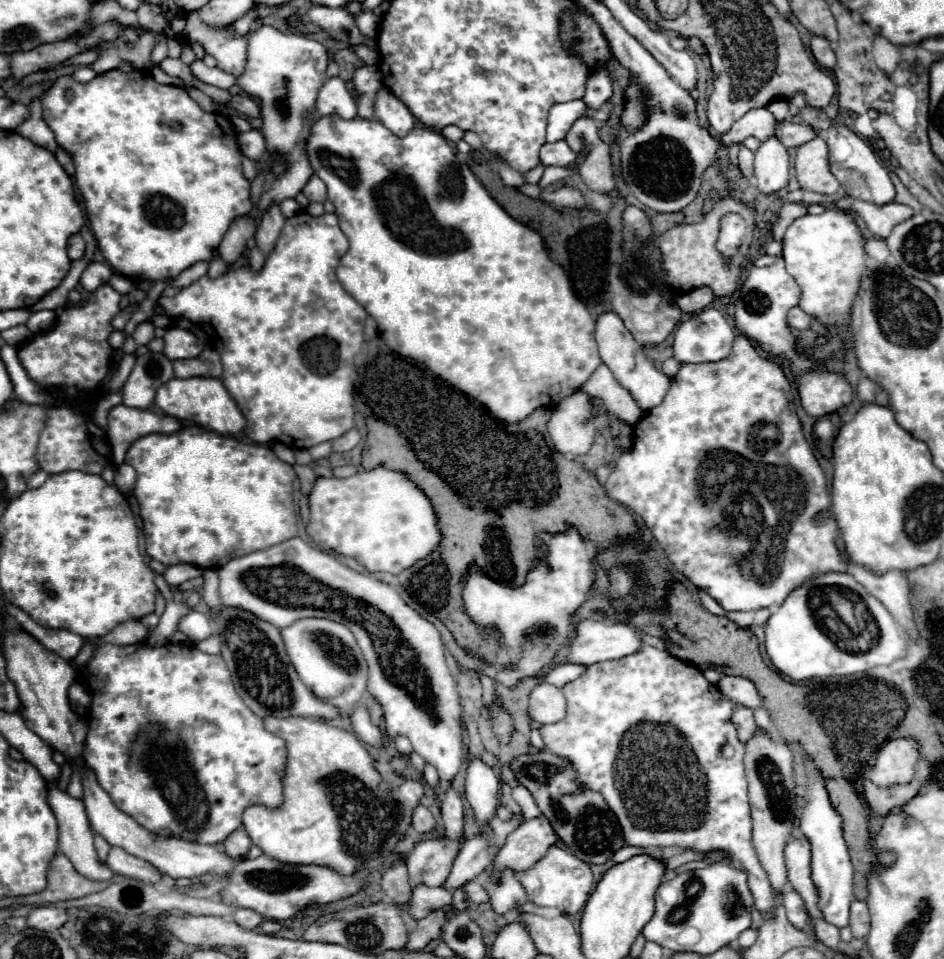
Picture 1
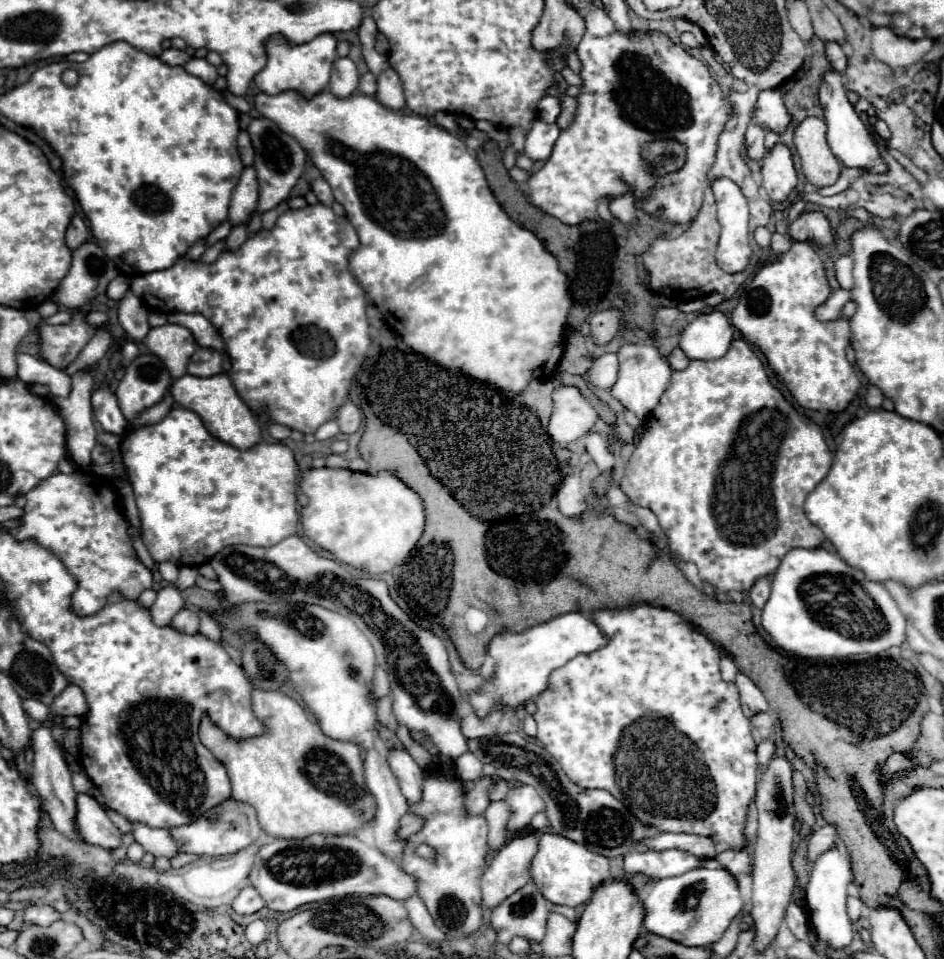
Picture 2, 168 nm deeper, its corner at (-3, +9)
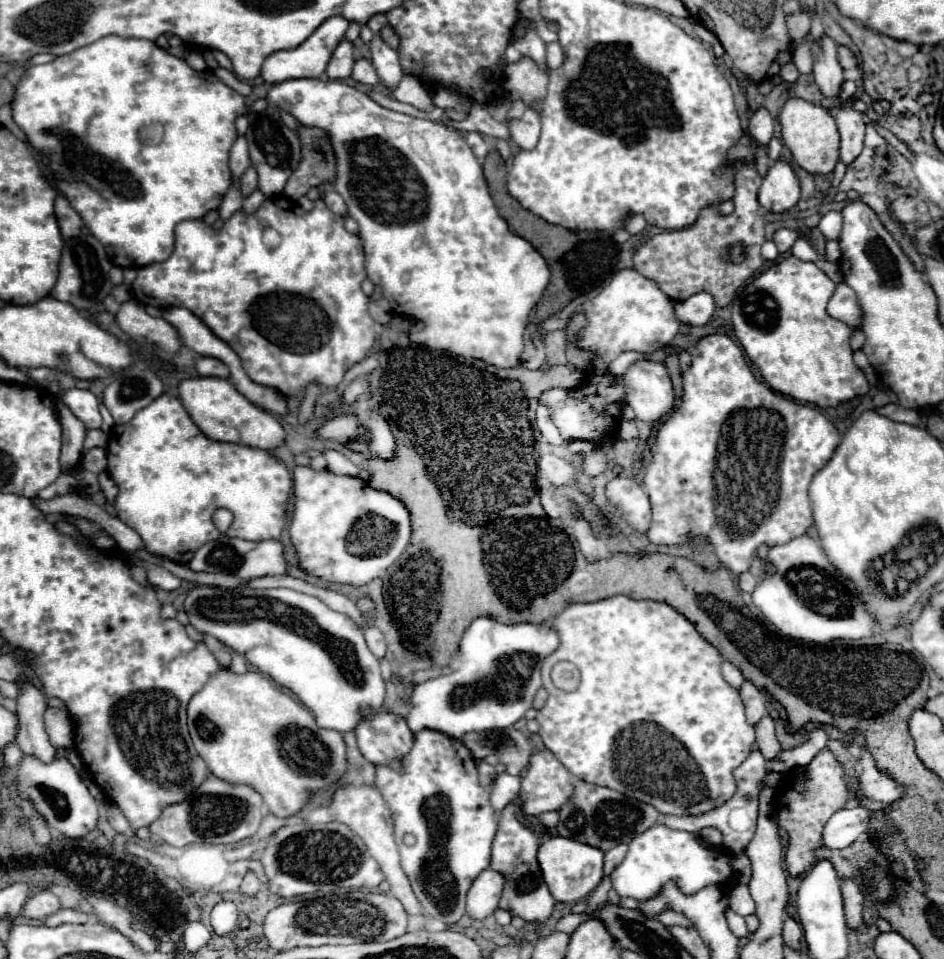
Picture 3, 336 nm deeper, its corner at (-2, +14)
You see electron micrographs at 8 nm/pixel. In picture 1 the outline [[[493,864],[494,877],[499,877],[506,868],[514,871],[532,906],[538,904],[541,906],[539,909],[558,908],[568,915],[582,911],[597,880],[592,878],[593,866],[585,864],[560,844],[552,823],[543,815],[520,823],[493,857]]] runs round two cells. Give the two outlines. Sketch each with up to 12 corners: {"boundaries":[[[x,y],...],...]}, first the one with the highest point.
{"boundaries":[[[546,816],[523,821],[493,857],[494,877],[529,870],[559,836]],[[562,844],[517,872],[532,906],[576,915],[597,878]]]}

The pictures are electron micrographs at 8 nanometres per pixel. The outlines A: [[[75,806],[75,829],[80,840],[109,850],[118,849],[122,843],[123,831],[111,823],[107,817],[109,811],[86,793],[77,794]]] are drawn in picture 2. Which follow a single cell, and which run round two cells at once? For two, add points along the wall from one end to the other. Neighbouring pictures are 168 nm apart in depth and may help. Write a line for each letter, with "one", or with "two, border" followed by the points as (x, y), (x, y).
A: one

